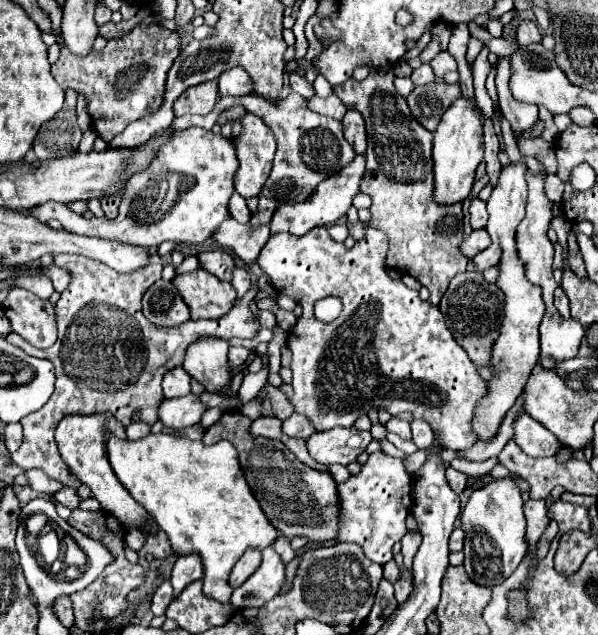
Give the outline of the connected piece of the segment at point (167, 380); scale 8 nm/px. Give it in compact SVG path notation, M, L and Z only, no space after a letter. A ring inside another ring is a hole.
M176 367L172 371L168 371L164 375L162 381L164 387L164 395L166 399L174 399L174 397L184 397L190 393L190 377L182 367Z

